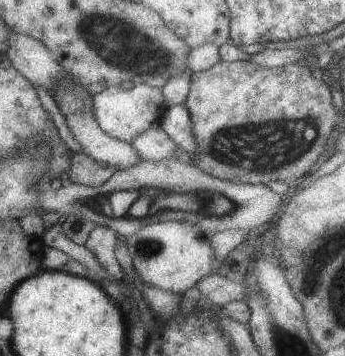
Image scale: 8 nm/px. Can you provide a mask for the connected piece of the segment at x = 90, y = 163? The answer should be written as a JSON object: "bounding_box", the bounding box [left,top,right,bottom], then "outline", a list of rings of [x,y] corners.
{"bounding_box":[66,151,115,186],"outline":[[[80,151],[73,153],[66,173],[68,174],[69,181],[73,184],[99,186],[115,171],[115,167],[98,163],[86,154],[83,155]]]}

